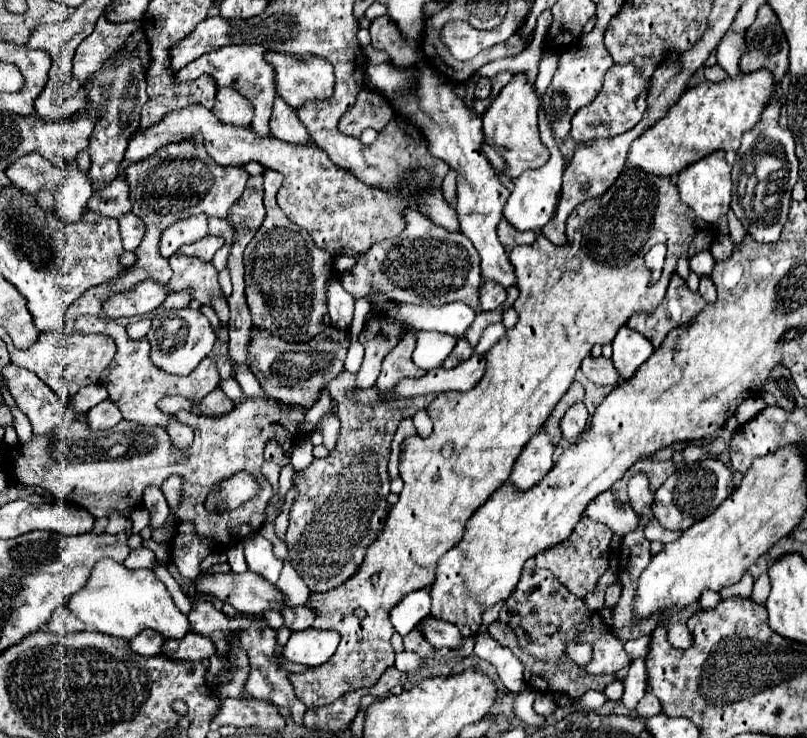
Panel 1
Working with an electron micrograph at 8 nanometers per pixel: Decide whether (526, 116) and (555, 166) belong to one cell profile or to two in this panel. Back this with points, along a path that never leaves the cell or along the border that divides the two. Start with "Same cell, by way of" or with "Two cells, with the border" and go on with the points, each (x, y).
Two cells, with the border (515, 179), (523, 171), (543, 167), (550, 159), (550, 149), (541, 141), (538, 125), (539, 107), (542, 106)

